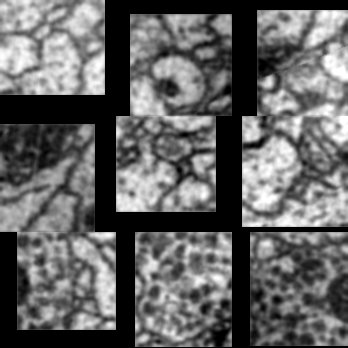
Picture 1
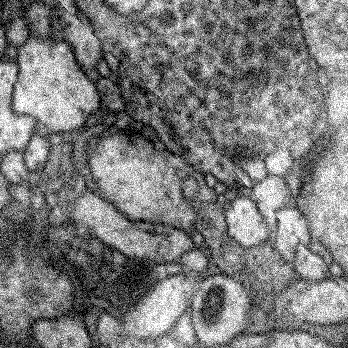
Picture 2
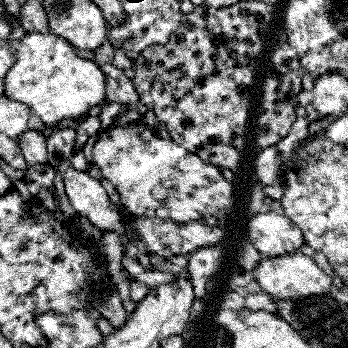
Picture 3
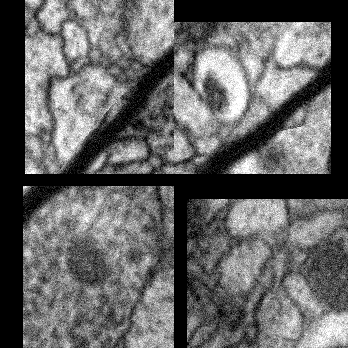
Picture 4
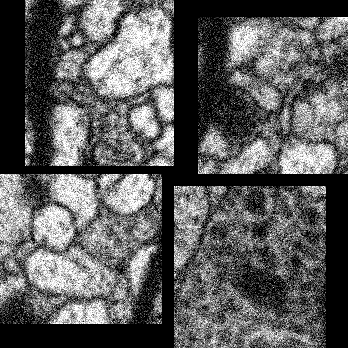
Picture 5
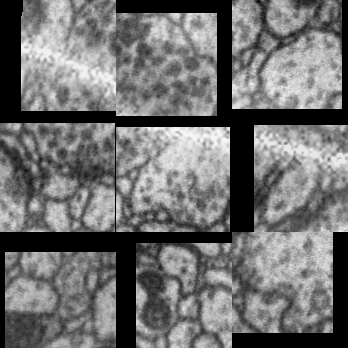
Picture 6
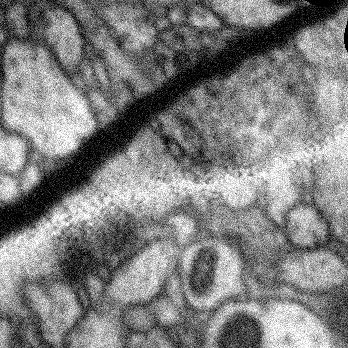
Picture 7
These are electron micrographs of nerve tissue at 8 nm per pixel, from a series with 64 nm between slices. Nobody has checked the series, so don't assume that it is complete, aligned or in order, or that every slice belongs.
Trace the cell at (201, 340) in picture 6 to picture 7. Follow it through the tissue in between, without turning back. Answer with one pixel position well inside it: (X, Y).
(138, 318)

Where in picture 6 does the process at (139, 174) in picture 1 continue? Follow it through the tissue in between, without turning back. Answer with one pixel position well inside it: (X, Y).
(194, 181)

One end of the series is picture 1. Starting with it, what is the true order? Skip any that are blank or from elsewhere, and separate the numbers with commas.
1, 4, 5, 2, 7, 3, 6

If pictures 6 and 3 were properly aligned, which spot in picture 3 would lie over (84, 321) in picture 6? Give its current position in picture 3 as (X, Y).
(233, 297)

